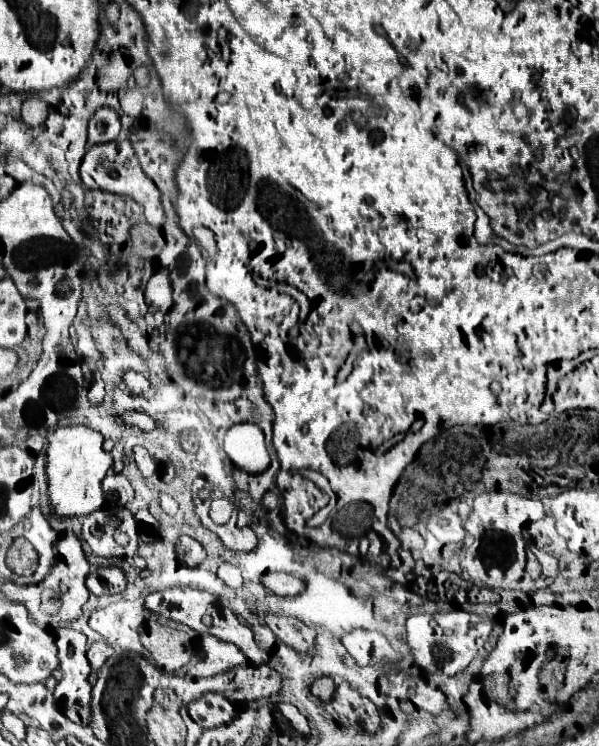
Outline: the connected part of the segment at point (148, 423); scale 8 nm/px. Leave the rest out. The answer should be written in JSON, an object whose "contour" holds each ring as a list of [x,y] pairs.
{"contour":[[[122,412],[122,414],[118,414],[118,418],[126,424],[126,426],[136,426],[136,428],[140,428],[140,430],[144,430],[144,432],[148,432],[148,430],[154,430],[154,420],[150,418],[150,416],[146,416],[146,414],[142,414],[142,412]]]}

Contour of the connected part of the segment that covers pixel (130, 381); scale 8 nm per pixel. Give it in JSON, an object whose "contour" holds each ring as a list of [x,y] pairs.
{"contour":[[[124,372],[124,384],[132,390],[132,392],[144,392],[148,388],[148,380],[138,374],[138,372]]]}

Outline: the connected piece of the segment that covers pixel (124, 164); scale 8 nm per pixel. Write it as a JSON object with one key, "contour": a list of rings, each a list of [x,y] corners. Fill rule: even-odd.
{"contour":[[[128,140],[124,142],[108,142],[108,144],[98,144],[92,146],[80,166],[80,178],[84,182],[86,188],[102,188],[114,194],[126,194],[132,196],[138,204],[144,206],[144,214],[146,214],[146,222],[152,226],[160,226],[164,222],[164,214],[162,214],[162,204],[160,204],[160,192],[154,186],[154,182],[150,182],[150,178],[142,172],[142,168],[138,166],[138,158],[134,156],[134,150],[130,146]]]}

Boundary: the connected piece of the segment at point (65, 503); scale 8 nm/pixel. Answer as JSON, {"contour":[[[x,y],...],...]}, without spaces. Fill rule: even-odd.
{"contour":[[[56,426],[46,436],[46,476],[48,476],[48,500],[58,518],[88,516],[104,506],[102,480],[112,468],[112,456],[102,450],[102,434],[88,426]]]}

